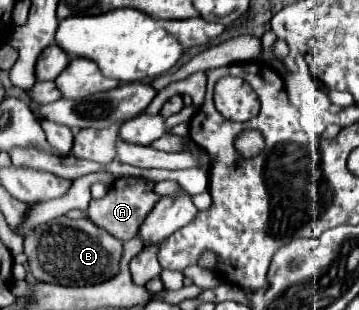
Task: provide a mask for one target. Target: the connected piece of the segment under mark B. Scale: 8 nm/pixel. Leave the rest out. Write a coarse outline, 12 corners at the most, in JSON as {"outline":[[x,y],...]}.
{"outline":[[60,217],[24,239],[42,283],[86,287],[120,271],[124,241]]}

